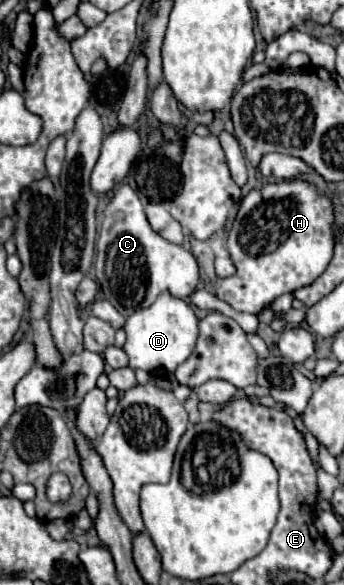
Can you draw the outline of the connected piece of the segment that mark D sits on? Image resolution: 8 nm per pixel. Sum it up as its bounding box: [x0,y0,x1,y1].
[123,292,199,372]

